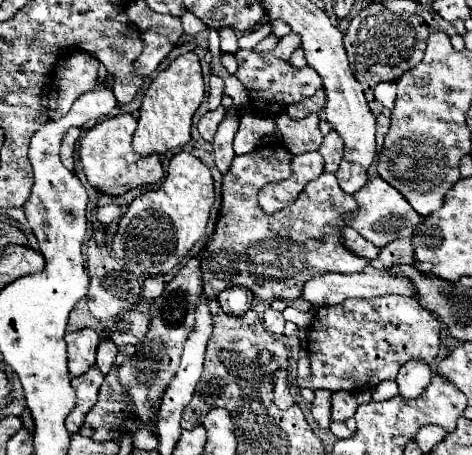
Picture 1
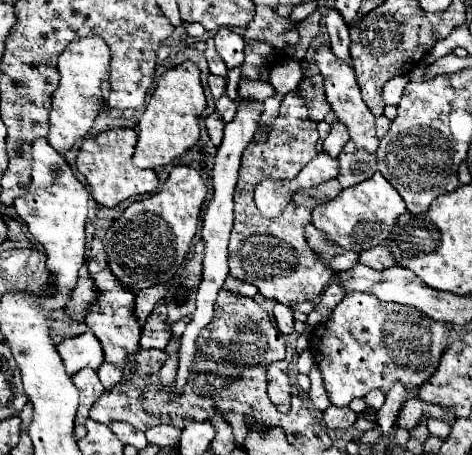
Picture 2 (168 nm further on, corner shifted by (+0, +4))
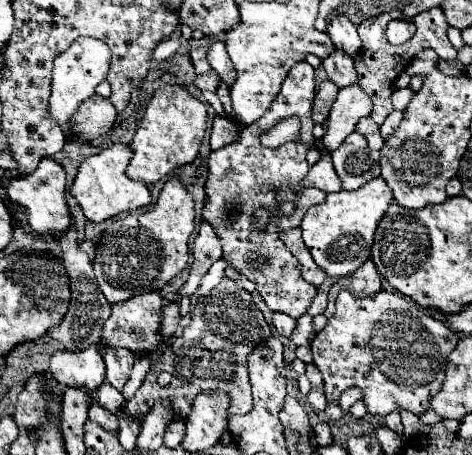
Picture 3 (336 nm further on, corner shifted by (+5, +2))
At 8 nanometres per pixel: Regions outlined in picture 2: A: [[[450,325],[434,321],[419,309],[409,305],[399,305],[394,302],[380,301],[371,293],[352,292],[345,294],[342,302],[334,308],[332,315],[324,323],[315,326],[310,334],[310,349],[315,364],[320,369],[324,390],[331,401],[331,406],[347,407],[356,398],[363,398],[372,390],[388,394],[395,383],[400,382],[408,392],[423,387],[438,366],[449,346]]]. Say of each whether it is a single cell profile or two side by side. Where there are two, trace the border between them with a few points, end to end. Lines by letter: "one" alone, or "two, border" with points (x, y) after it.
A: one

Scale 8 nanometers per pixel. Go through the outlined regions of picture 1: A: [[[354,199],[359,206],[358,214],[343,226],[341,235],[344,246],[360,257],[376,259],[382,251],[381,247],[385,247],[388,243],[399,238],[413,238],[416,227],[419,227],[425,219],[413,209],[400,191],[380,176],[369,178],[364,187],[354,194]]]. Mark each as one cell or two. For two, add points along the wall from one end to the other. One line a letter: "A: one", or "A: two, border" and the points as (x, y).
A: two, border (346, 225), (351, 226), (364, 238), (380, 247)

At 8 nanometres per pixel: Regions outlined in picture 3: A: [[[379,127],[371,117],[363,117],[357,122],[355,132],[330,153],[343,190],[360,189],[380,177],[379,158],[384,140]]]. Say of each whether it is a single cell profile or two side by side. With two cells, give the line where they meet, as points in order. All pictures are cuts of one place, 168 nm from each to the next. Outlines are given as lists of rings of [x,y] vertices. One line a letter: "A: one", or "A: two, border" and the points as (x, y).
A: two, border (355, 132), (360, 133), (371, 148), (379, 150)

